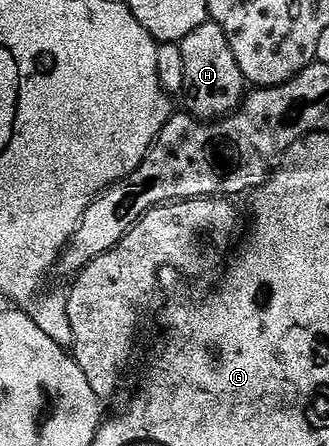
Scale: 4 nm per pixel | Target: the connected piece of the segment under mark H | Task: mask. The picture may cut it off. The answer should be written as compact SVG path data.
M209 19L197 27L197 31L189 31L189 35L178 42L178 47L181 60L185 62L183 93L187 97L186 112L196 119L218 119L234 113L243 103L245 82L241 67L237 67L237 59L233 56L233 47L229 47L229 39L225 39L225 31Z

